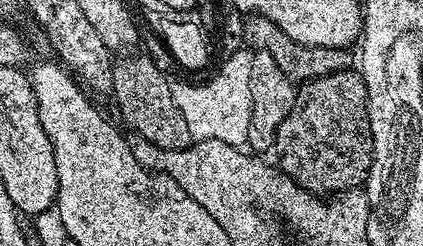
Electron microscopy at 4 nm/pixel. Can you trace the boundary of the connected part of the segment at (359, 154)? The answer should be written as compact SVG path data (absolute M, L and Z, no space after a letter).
M361 71L354 72L330 72L317 76L315 80L307 80L297 89L295 94L295 104L292 106L291 112L284 122L281 122L279 132L276 134L274 148L278 152L277 167L283 176L290 176L294 181L304 188L310 189L315 194L341 194L350 191L351 188L362 188L365 185L370 167L374 161L374 135L372 134L372 126L368 118L368 86L364 82Z

